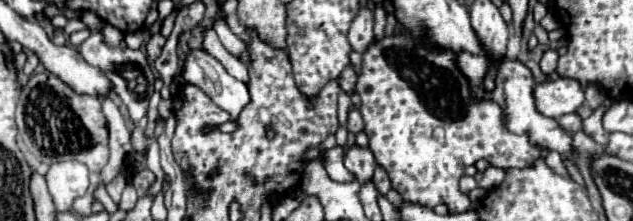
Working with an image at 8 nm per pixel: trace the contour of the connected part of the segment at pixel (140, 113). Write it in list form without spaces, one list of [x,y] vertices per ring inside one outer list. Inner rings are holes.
[[[91,34],[81,46],[79,46],[79,52],[81,56],[91,64],[91,66],[97,66],[101,68],[109,80],[113,82],[113,88],[115,88],[115,94],[121,98],[121,102],[127,106],[129,114],[131,114],[131,120],[135,122],[135,132],[131,134],[131,143],[133,150],[138,153],[145,151],[146,139],[153,140],[153,137],[144,138],[145,124],[147,124],[147,108],[149,108],[149,98],[153,94],[153,82],[155,82],[155,76],[149,68],[149,62],[147,62],[147,56],[143,50],[121,50],[121,48],[109,48],[103,44],[103,38],[101,34]]]

